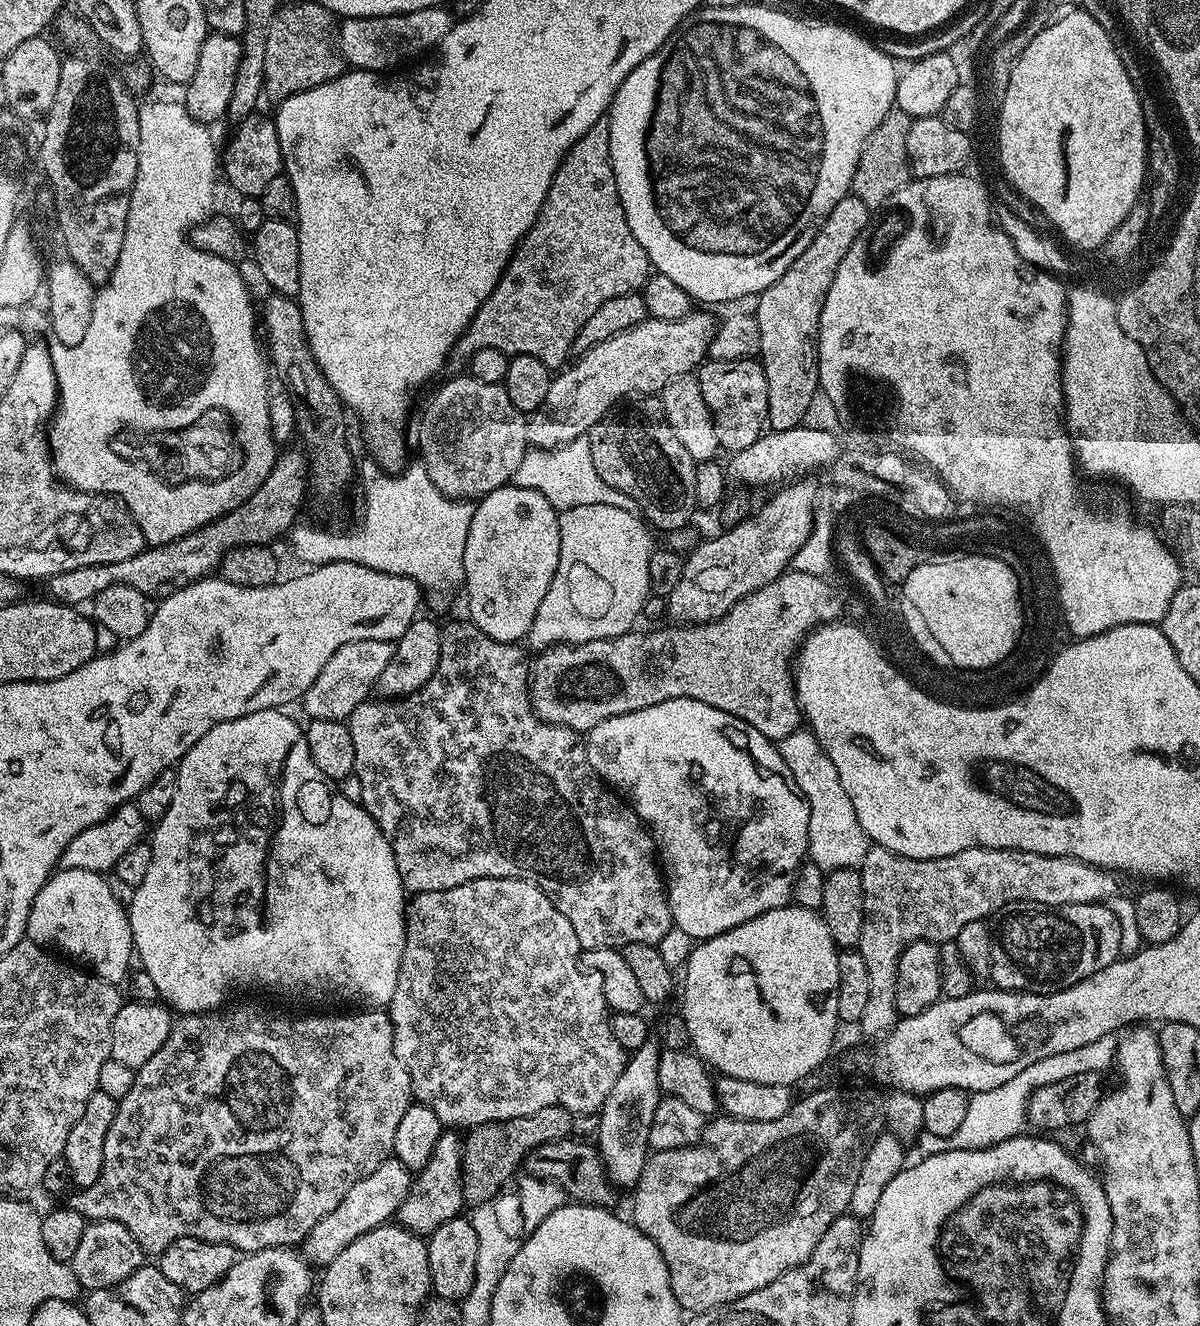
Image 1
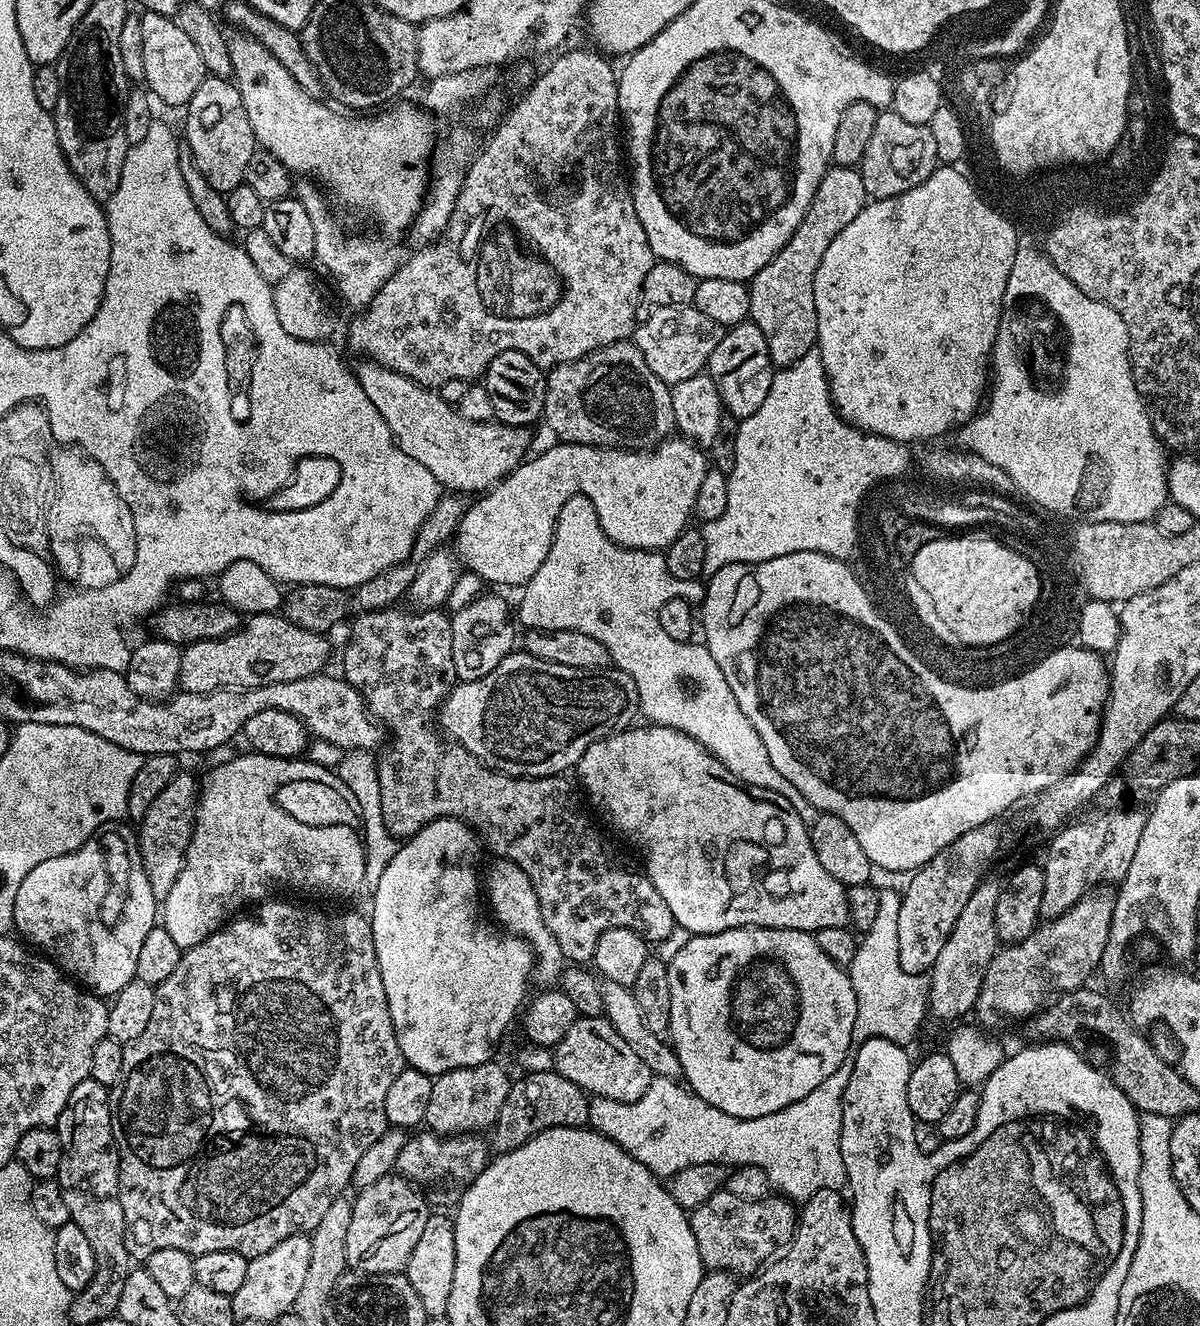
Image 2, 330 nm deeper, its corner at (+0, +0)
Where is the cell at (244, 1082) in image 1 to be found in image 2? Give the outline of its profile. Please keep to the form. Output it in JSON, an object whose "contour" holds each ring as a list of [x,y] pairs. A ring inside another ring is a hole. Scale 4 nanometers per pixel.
{"contour":[[[269,898],[263,901],[259,905],[260,913],[257,916],[241,915],[192,948],[183,949],[178,966],[170,973],[170,978],[166,978],[166,982],[155,985],[154,1014],[150,1017],[146,1030],[140,1037],[134,1038],[134,1042],[124,1045],[122,1078],[116,1083],[112,1102],[112,1129],[116,1139],[116,1149],[120,1155],[120,1201],[126,1222],[129,1257],[147,1258],[150,1254],[154,1254],[154,1250],[182,1250],[195,1258],[202,1254],[210,1254],[210,1250],[230,1250],[251,1258],[266,1254],[266,1250],[274,1250],[274,1246],[278,1246],[278,1242],[286,1238],[298,1236],[301,1233],[310,1234],[316,1229],[318,1222],[322,1222],[322,1214],[326,1214],[330,1202],[334,1202],[334,1198],[347,1189],[344,1187],[352,1184],[352,1175],[362,1154],[375,1140],[382,1138],[384,1131],[390,1127],[386,1118],[386,1093],[390,1091],[394,1078],[402,1074],[406,1065],[402,1050],[398,1046],[398,1038],[394,1034],[394,1022],[390,1018],[386,990],[382,986],[382,970],[378,966],[378,954],[374,950],[372,921],[367,915],[359,916],[356,912],[319,912],[316,908],[303,908],[300,904],[291,904],[288,900],[276,899]]]}

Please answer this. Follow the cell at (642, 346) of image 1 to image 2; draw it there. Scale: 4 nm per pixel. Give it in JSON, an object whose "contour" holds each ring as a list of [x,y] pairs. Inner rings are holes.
{"contour":[[[370,359],[355,365],[354,375],[362,390],[366,390],[366,398],[374,402],[374,410],[382,414],[396,446],[410,454],[414,462],[422,462],[422,466],[434,474],[441,489],[458,494],[483,494],[510,475],[529,455],[532,436],[527,427],[499,422],[470,422],[470,418],[462,418],[459,410],[446,403],[439,391],[415,384],[410,378]]]}

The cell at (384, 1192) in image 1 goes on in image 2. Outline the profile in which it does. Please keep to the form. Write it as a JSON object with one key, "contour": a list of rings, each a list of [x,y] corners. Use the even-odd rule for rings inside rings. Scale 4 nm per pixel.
{"contour":[[[431,1130],[420,1131],[409,1135],[406,1146],[402,1146],[402,1154],[398,1154],[395,1171],[412,1181],[423,1192],[429,1205],[455,1206],[460,1203],[468,1187],[478,1178],[478,1174],[482,1174],[482,1170],[488,1165],[489,1141],[480,1134],[442,1136]]]}

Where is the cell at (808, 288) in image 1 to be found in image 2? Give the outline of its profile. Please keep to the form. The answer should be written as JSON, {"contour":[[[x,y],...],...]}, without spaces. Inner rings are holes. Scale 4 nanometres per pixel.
{"contour":[[[829,167],[822,182],[818,182],[818,190],[814,190],[814,198],[790,242],[786,242],[786,246],[782,246],[772,261],[762,266],[750,281],[748,314],[751,323],[762,330],[762,338],[766,338],[770,358],[777,369],[798,362],[816,348],[818,310],[814,306],[814,278],[818,266],[822,266],[822,254],[826,254],[830,242],[858,218],[869,200],[856,168]]]}

